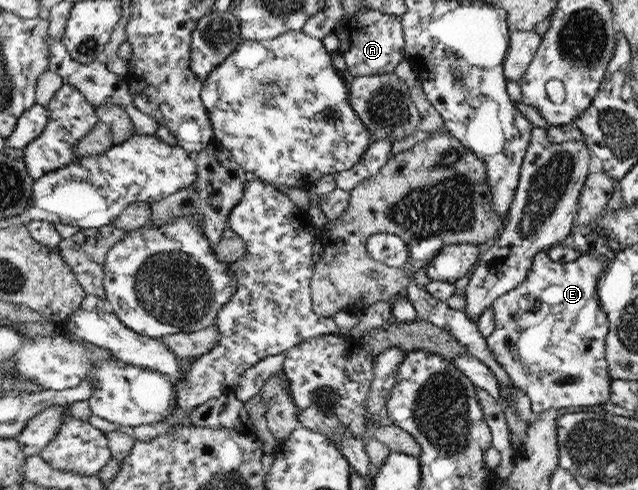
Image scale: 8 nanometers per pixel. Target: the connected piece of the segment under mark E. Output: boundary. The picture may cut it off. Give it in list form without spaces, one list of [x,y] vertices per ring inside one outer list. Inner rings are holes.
[[[544,251],[534,256],[526,280],[499,296],[490,306],[495,329],[487,338],[487,346],[508,373],[509,380],[526,394],[527,409],[539,414],[551,408],[570,406],[610,406],[610,376],[605,359],[605,336],[609,322],[598,302],[598,280],[605,270],[605,260],[594,251],[581,252],[572,262],[554,262]]]

